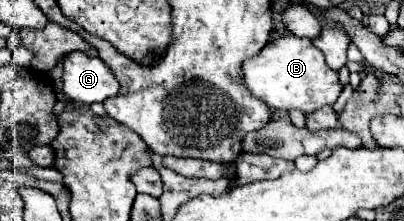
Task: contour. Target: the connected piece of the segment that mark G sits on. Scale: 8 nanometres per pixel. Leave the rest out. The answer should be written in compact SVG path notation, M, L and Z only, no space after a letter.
M70 53L64 57L64 75L62 91L70 101L96 103L114 97L120 89L112 71L98 59L88 57L86 53Z

